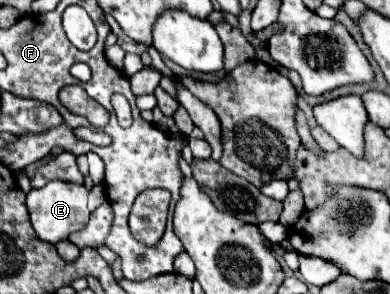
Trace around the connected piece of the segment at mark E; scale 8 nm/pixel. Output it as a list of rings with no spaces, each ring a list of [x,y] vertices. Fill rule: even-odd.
[[[52,180],[48,182],[48,186],[38,188],[38,190],[30,190],[26,194],[26,206],[30,212],[30,220],[32,226],[36,230],[36,234],[50,244],[56,244],[58,240],[68,238],[68,234],[82,230],[88,224],[88,190],[86,186],[80,184],[72,184],[72,182],[62,182],[62,180]]]

